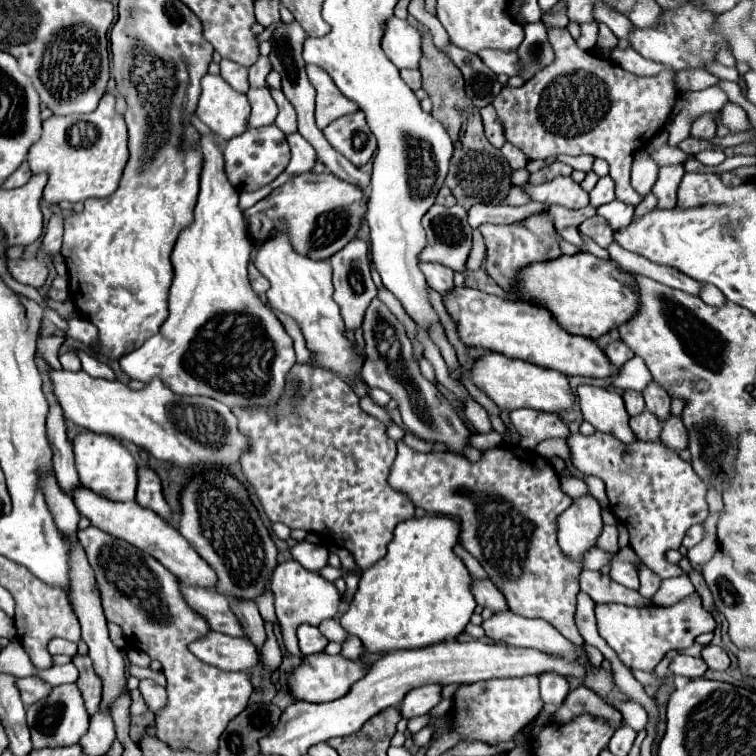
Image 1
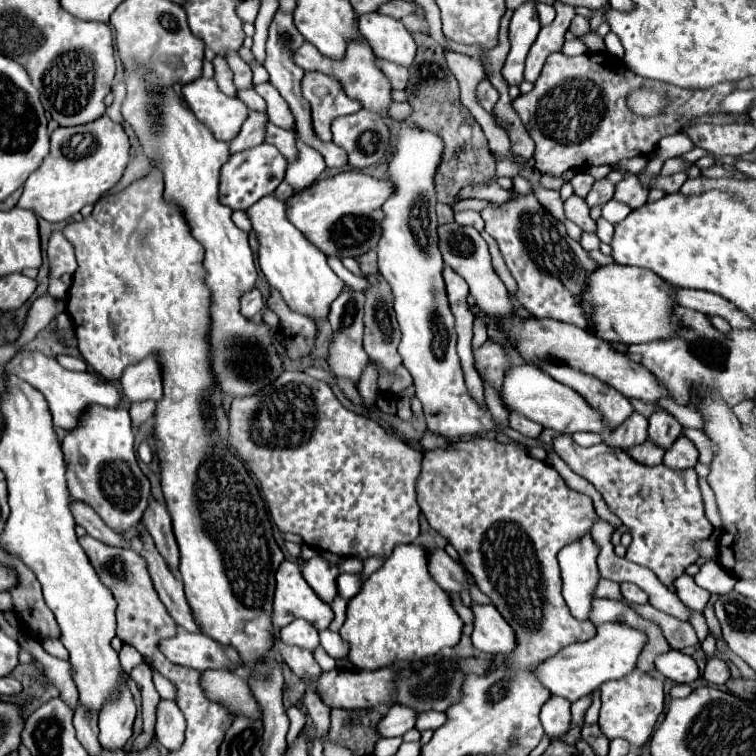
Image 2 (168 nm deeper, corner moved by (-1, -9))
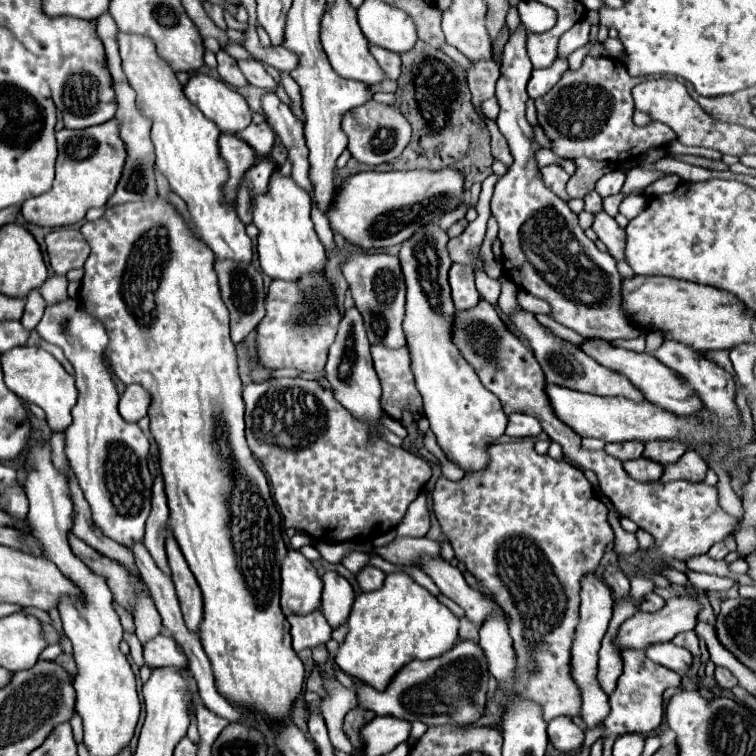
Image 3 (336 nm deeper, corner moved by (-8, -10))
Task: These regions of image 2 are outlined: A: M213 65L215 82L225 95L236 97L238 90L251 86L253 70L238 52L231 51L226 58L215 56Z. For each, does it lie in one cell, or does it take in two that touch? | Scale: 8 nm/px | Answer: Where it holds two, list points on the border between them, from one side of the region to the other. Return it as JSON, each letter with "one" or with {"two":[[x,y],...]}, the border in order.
{"A":{"two":[[226,58],[225,61],[233,74],[233,84],[237,90]]}}

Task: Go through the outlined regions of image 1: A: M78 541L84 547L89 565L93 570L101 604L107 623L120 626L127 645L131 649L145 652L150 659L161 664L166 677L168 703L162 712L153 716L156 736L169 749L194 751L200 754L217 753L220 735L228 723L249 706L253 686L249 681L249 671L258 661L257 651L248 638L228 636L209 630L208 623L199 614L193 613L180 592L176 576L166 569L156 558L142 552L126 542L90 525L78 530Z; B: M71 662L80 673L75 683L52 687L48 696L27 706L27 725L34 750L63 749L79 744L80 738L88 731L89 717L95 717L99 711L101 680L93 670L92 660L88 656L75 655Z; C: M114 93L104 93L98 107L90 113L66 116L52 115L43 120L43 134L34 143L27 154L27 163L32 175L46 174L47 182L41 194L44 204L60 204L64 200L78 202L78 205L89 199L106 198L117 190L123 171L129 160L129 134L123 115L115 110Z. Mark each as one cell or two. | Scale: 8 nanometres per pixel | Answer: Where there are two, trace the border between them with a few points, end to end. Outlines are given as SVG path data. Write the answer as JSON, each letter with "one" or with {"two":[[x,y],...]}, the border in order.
{"A":{"two":[[209,630],[193,639],[187,647],[210,665],[224,670],[248,673]]},"B":{"two":[[75,683],[79,690],[80,698],[83,701],[84,711],[89,716]]},"C":"one"}

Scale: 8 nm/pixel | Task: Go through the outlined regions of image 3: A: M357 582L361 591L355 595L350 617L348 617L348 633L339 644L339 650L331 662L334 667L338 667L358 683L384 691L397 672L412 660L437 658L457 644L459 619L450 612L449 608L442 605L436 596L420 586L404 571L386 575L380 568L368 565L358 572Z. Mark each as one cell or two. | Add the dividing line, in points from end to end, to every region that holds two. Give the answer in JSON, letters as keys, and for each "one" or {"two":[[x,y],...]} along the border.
{"A":{"two":[[387,575],[383,579],[382,584],[376,589],[361,591]]}}

